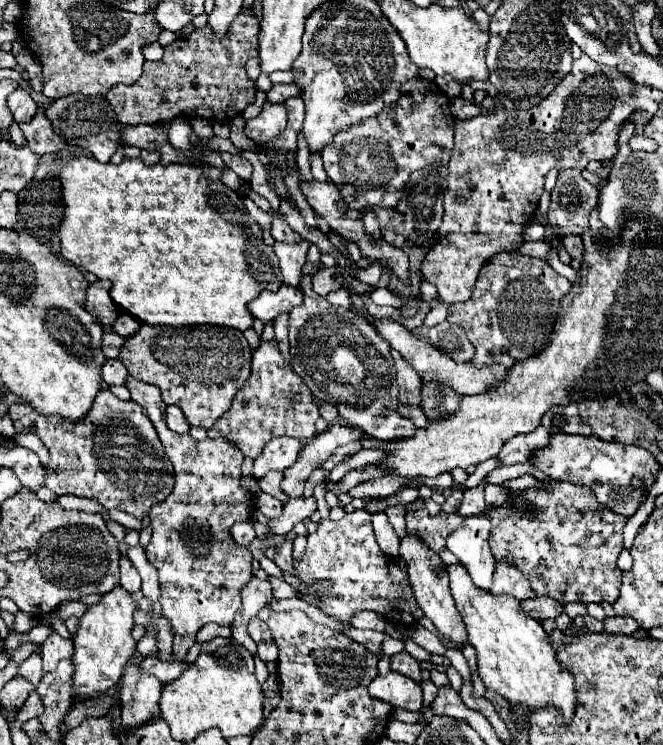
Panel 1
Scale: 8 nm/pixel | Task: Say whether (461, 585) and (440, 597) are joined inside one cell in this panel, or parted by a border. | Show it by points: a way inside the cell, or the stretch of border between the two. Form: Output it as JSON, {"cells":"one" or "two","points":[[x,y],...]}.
{"cells":"two","points":[[440,571],[445,572],[449,579],[449,586],[461,617],[461,624],[465,627],[465,644]]}

